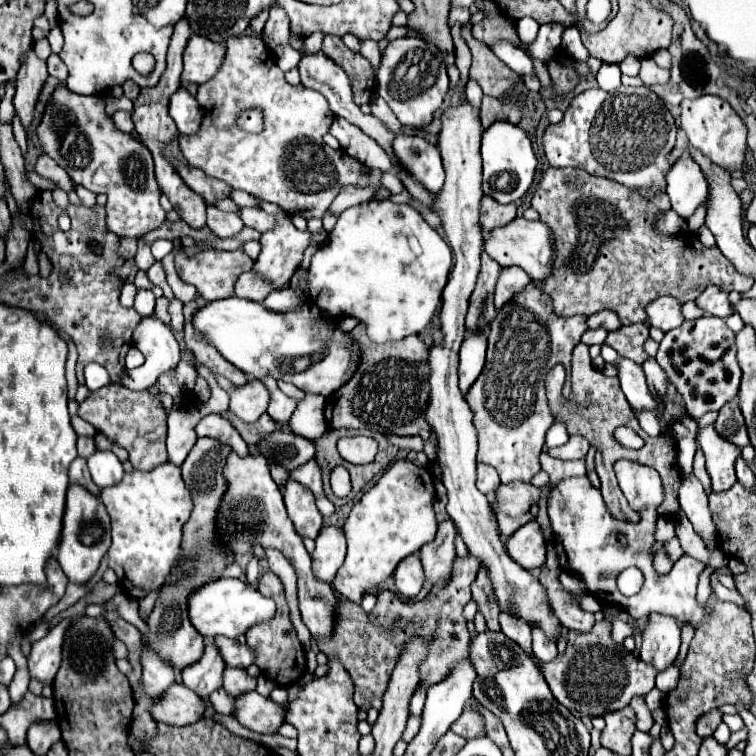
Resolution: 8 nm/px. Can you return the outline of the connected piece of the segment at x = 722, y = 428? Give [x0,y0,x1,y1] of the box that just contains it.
[714,400,750,448]

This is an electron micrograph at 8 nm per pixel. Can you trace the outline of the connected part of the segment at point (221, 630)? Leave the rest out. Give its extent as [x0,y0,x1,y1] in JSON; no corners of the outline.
[188,578,276,638]

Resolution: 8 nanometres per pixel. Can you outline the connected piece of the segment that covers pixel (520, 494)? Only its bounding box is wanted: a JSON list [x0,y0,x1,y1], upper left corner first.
[496,482,540,538]

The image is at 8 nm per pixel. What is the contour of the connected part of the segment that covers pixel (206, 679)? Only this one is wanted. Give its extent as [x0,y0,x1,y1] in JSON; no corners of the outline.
[182,640,226,698]

